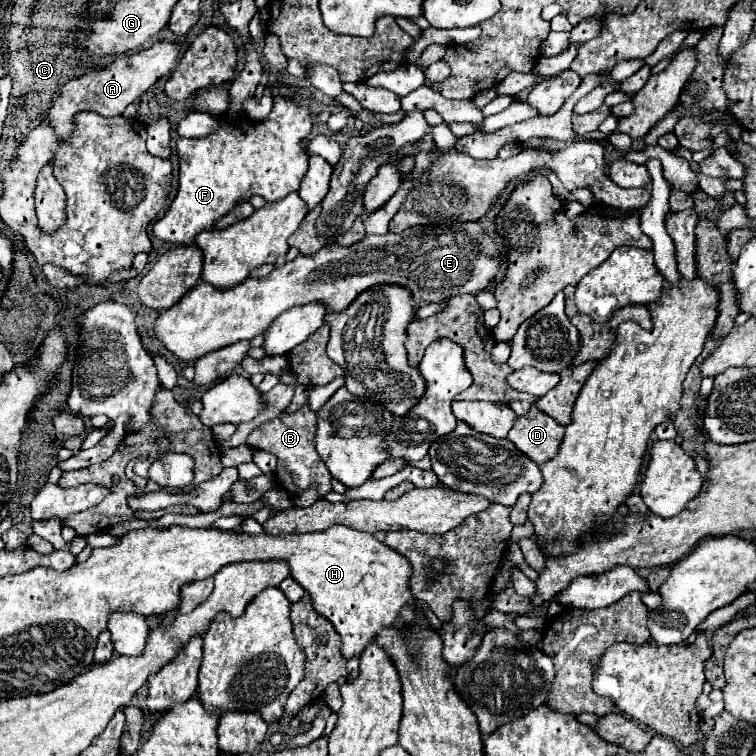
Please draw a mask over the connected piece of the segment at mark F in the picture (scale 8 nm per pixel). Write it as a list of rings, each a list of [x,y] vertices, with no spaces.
[[[287,95],[273,97],[271,113],[257,121],[257,123],[243,123],[243,119],[225,119],[221,127],[207,137],[201,139],[185,139],[179,137],[177,141],[177,157],[179,157],[179,189],[177,197],[173,199],[169,211],[153,225],[153,235],[161,241],[179,243],[179,245],[193,245],[195,235],[201,231],[213,229],[215,221],[221,219],[227,211],[235,207],[235,203],[247,201],[249,195],[273,197],[273,201],[283,199],[285,195],[299,189],[303,175],[307,173],[307,153],[303,141],[309,137],[313,129],[313,113],[309,107],[299,105]]]

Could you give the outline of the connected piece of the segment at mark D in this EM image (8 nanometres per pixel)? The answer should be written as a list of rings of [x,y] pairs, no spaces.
[[[535,405],[525,417],[517,417],[507,439],[537,465],[553,459],[563,441],[565,427]]]

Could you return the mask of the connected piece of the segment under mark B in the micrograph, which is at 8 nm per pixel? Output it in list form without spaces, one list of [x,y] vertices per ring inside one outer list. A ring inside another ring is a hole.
[[[305,403],[295,413],[283,413],[277,419],[271,419],[271,421],[263,423],[261,427],[253,429],[247,437],[247,445],[277,455],[279,467],[275,471],[275,477],[277,477],[275,481],[287,493],[299,495],[299,493],[307,491],[311,485],[317,485],[317,495],[319,495],[319,499],[323,499],[331,491],[331,473],[327,471],[325,463],[315,453],[313,427],[309,427],[309,425],[315,425],[315,413],[311,411],[309,403]]]

